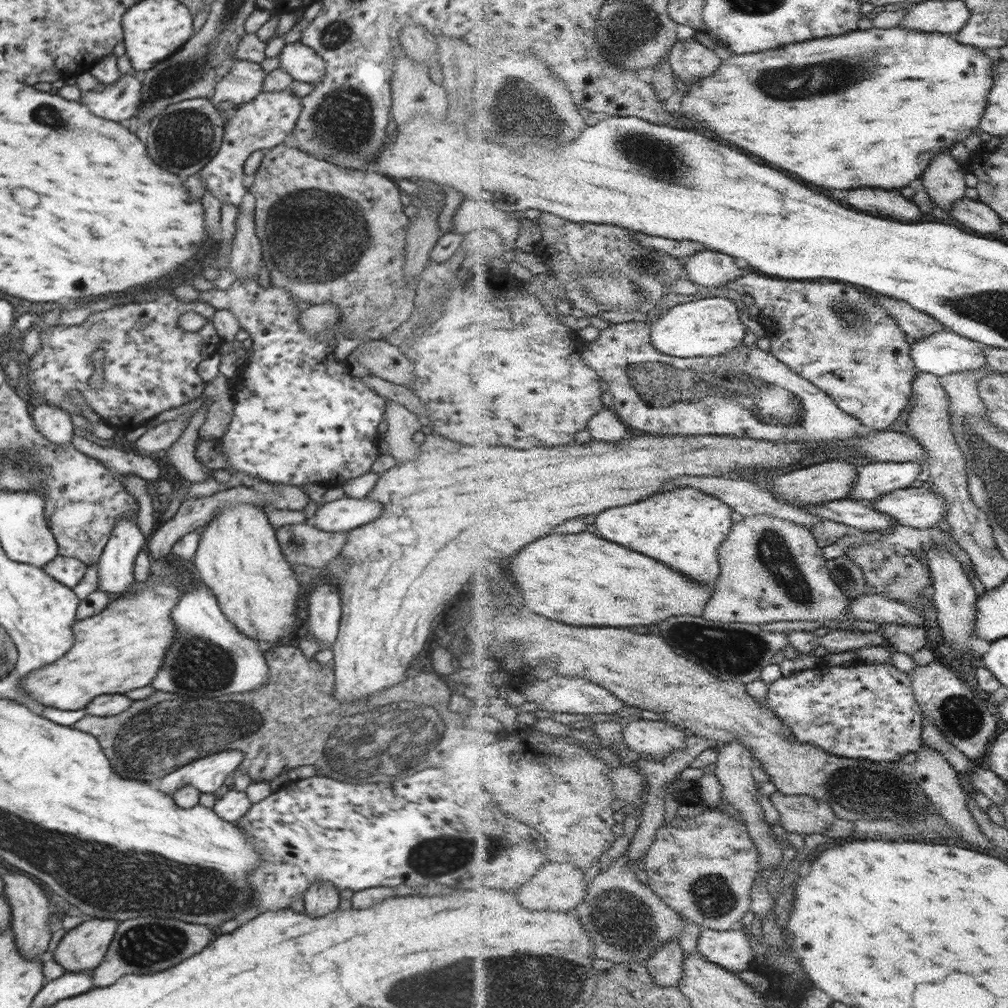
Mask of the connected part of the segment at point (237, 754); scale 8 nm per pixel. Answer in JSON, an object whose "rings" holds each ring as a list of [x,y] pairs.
{"rings":[[[226,749],[198,760],[193,760],[160,780],[158,790],[173,795],[184,786],[194,786],[202,794],[220,789],[231,772],[243,761],[244,753],[238,749]]]}

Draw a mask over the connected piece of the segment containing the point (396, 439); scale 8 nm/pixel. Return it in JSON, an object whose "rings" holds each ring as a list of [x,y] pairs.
{"rings":[[[390,400],[383,418],[388,422],[385,441],[389,444],[389,454],[398,463],[414,460],[420,452],[420,445],[414,443],[413,436],[420,429],[413,414],[403,404]]]}

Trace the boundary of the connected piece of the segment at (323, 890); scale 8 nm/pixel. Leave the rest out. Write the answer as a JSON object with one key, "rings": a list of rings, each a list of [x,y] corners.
{"rings":[[[318,879],[310,884],[303,894],[305,914],[310,916],[324,916],[339,907],[340,896],[338,889],[325,880]]]}

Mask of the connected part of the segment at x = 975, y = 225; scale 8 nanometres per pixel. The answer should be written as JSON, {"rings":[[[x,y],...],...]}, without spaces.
{"rings":[[[968,197],[954,203],[949,216],[958,226],[968,226],[976,234],[992,234],[992,236],[998,236],[1003,221],[986,203]]]}

